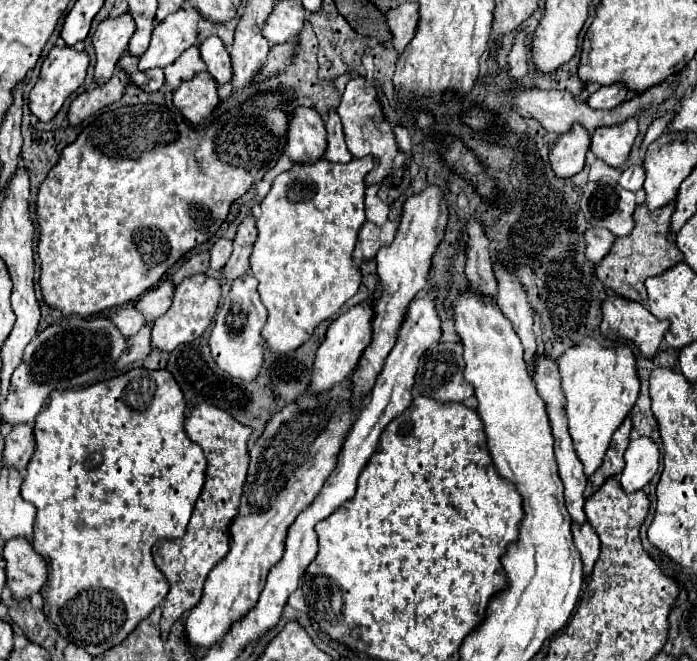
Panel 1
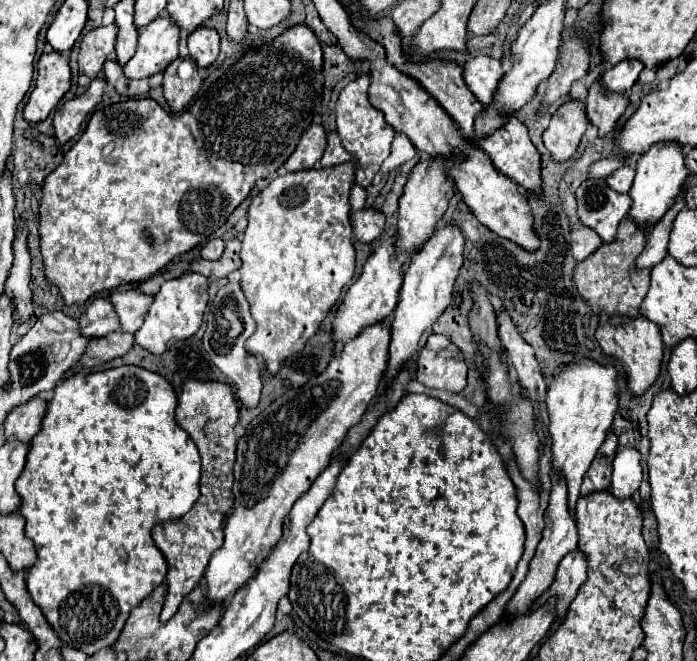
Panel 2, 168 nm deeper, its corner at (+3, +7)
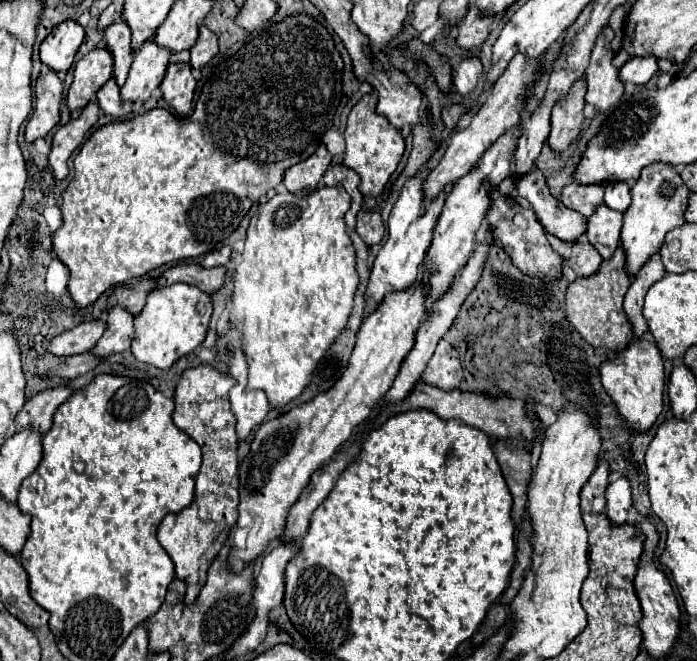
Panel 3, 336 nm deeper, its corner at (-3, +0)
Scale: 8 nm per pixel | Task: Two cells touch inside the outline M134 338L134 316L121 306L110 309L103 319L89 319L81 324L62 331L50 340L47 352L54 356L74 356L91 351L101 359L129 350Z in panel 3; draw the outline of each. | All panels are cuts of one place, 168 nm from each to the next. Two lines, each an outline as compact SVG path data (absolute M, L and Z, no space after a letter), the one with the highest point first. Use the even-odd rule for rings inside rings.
M121 306L104 314L105 334L100 336L91 352L101 359L129 350L134 338L134 316Z
M91 318L89 321L84 321L52 337L47 352L59 357L74 356L91 351L105 331L104 318L97 320Z

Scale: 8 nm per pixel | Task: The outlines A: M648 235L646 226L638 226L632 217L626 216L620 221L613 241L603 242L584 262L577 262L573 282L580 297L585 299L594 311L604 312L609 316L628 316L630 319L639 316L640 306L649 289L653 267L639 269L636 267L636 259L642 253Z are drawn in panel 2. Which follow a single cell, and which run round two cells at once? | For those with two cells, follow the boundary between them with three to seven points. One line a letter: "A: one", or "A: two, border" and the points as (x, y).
A: one

